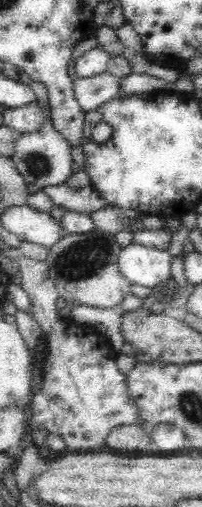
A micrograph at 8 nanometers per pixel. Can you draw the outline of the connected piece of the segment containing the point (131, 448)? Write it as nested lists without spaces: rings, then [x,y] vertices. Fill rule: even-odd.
[[[122,425],[113,429],[106,439],[106,446],[126,452],[151,452],[153,445],[148,430],[138,425]]]

